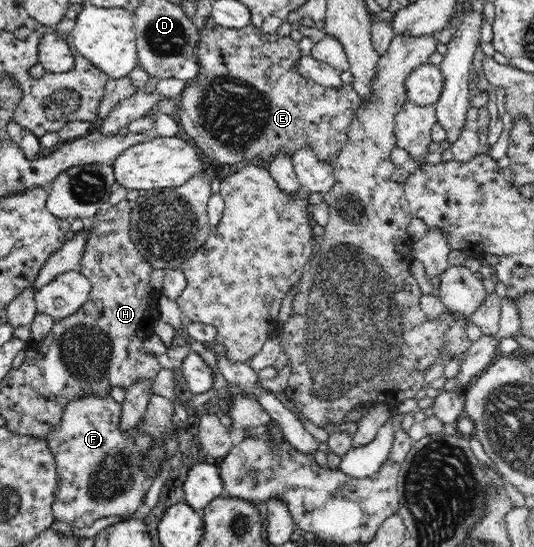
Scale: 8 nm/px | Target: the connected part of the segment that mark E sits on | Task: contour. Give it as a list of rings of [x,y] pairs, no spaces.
[[[207,16],[204,21],[205,26],[201,26],[198,29],[200,42],[197,43],[197,49],[195,49],[195,57],[197,57],[197,64],[199,64],[199,71],[195,74],[194,78],[187,80],[184,84],[181,92],[177,95],[178,105],[178,121],[177,125],[180,125],[181,131],[185,133],[185,138],[195,145],[197,152],[203,157],[203,161],[207,164],[213,163],[219,166],[224,165],[237,165],[237,163],[243,163],[243,165],[261,165],[263,167],[269,167],[277,157],[286,154],[286,157],[293,157],[295,151],[299,149],[310,149],[316,160],[323,165],[333,166],[337,160],[337,157],[341,155],[341,151],[345,149],[347,141],[349,141],[349,125],[351,121],[355,119],[357,115],[357,109],[361,104],[360,97],[355,93],[352,86],[347,83],[343,85],[343,89],[338,91],[323,87],[323,85],[315,83],[309,76],[301,74],[298,68],[300,67],[300,60],[303,58],[301,53],[301,47],[298,42],[297,33],[288,35],[281,34],[268,34],[257,26],[249,23],[242,28],[224,28],[223,26],[216,25],[212,16]]]

